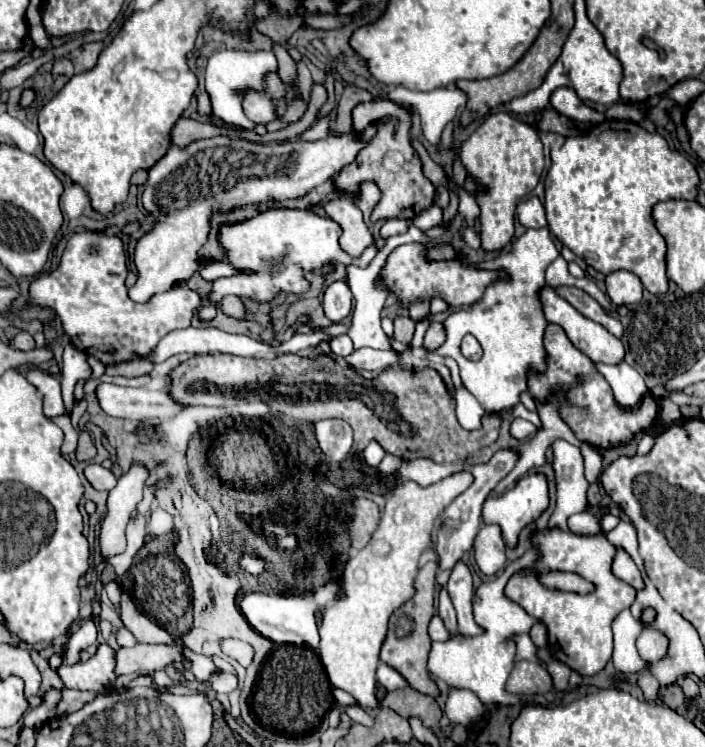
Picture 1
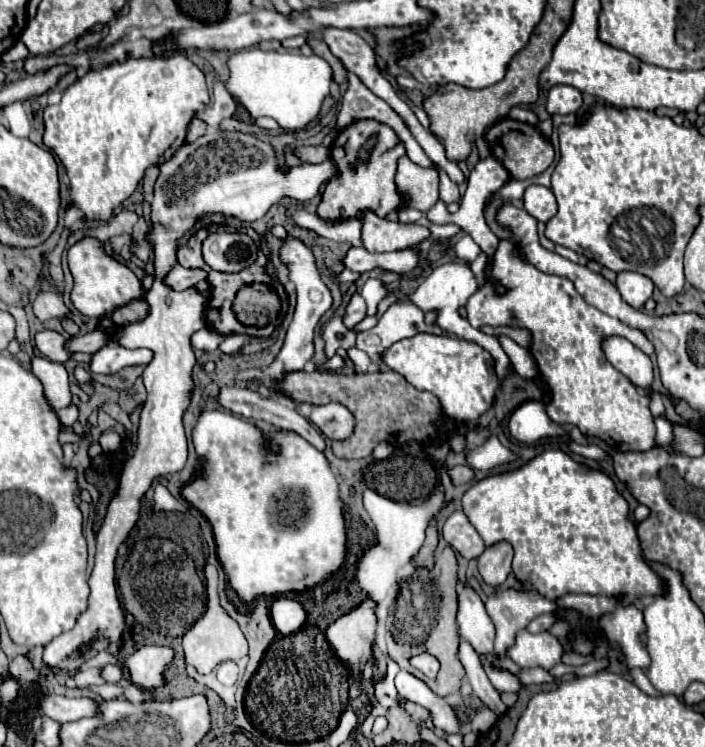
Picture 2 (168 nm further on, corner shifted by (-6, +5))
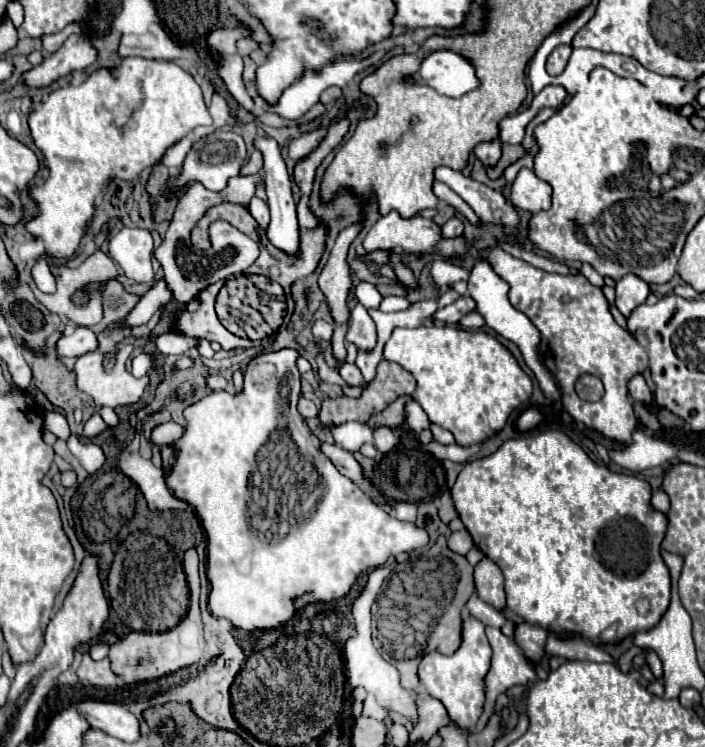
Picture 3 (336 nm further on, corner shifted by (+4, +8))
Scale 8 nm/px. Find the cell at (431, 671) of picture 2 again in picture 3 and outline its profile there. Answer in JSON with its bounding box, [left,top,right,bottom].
[418,615,492,729]

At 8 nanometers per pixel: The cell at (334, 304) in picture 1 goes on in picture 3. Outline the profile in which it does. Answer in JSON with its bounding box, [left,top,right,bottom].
[346,305,376,351]

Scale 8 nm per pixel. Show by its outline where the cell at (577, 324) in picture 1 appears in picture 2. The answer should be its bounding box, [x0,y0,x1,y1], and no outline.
[602,336,652,390]

